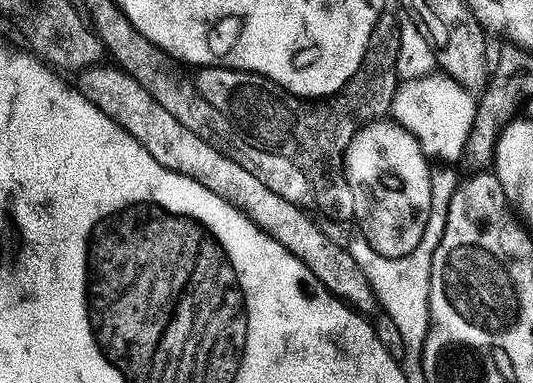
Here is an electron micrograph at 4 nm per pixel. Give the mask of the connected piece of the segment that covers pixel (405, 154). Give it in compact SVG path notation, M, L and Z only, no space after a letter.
M393 121L367 123L352 141L346 154L346 180L352 185L352 197L356 197L354 219L358 223L357 230L376 253L399 259L408 257L408 253L420 245L420 237L424 237L428 225L428 213L432 213L431 170L431 160L422 151L418 138Z

